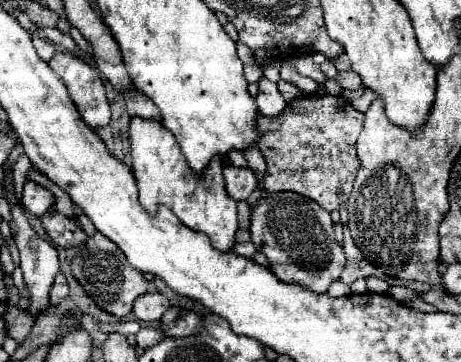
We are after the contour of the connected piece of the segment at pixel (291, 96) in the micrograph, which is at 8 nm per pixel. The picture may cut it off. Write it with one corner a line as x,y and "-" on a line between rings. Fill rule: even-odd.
279,80
279,92
283,94
285,102
291,102
291,100
295,100
297,96
301,96
301,90
299,90
295,84
283,82
283,80

